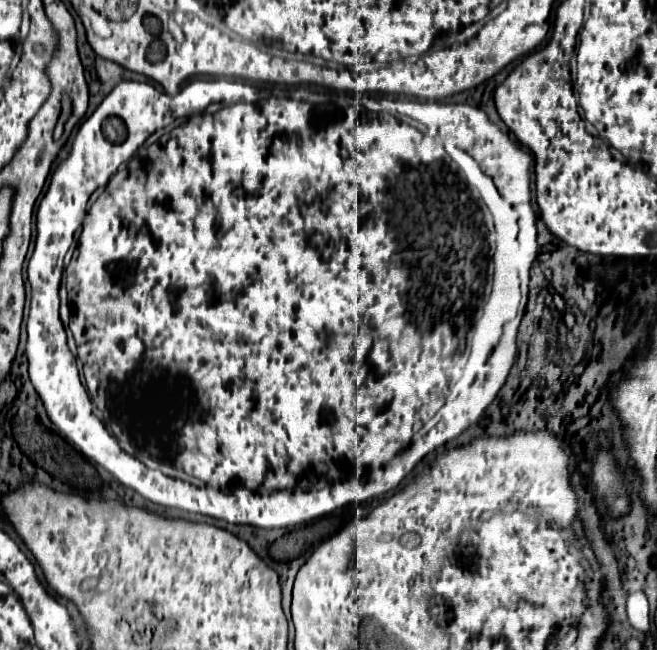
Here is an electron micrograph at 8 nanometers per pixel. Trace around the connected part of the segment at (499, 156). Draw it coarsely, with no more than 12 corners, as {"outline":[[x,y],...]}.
{"outline":[[393,101],[439,137],[449,137],[531,209],[531,155],[487,113],[467,103]]}

